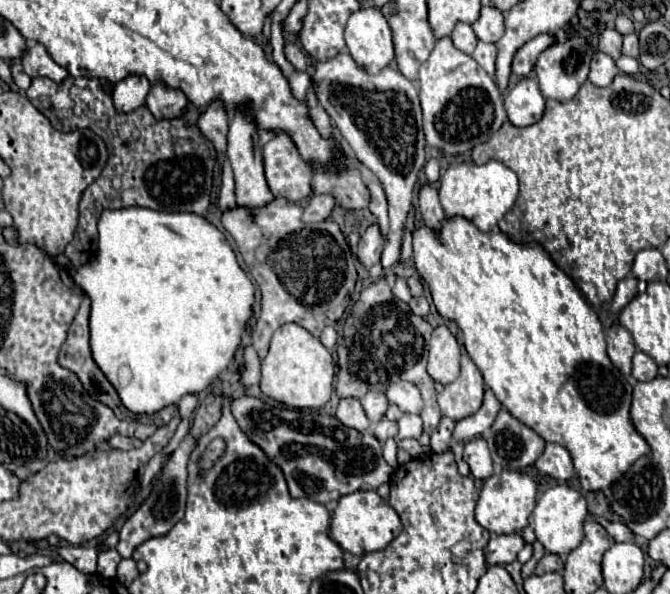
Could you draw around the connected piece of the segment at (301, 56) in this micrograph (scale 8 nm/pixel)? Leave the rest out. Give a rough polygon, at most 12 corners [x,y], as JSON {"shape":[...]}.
{"shape":[[285,45],[285,57],[297,71],[305,71],[305,51]]}

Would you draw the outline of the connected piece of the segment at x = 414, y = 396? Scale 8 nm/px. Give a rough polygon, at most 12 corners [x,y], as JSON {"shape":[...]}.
{"shape":[[409,381],[389,385],[387,399],[405,413],[423,407],[419,389]]}

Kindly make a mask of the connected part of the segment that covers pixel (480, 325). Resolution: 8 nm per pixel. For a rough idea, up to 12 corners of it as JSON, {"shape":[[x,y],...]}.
{"shape":[[413,231],[443,317],[585,491],[651,453],[597,313],[541,245]]}

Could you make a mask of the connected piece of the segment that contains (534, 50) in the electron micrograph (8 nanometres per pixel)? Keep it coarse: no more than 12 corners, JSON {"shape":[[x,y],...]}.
{"shape":[[537,35],[525,43],[515,59],[513,73],[527,77],[537,57],[553,45],[553,37]]}

